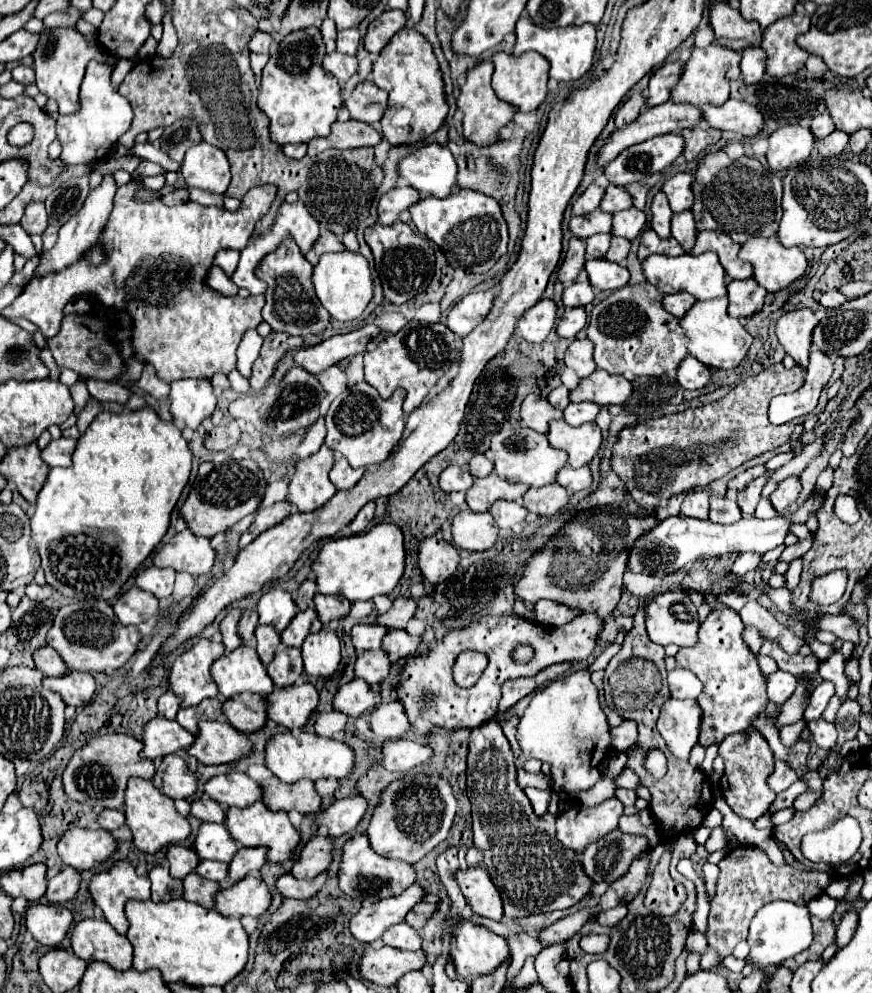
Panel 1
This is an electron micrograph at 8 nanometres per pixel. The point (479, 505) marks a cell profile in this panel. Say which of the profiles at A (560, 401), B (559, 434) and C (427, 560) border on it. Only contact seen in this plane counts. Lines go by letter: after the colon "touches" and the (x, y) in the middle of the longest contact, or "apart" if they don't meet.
A: apart
B: apart
C: apart

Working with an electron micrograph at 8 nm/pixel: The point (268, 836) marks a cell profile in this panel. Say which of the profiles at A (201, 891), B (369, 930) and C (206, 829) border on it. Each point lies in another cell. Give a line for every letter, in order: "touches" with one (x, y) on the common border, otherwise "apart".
A: apart
B: apart
C: touches (229, 834)

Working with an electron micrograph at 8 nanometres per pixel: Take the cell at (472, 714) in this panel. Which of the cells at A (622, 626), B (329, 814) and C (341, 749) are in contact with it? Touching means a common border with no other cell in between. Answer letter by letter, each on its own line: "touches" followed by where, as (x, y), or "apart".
A: touches (600, 630)
B: apart
C: apart

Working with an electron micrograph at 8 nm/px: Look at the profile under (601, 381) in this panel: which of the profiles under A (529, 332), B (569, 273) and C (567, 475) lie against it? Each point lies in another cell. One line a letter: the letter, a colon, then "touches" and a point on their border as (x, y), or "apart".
A: apart
B: apart
C: apart

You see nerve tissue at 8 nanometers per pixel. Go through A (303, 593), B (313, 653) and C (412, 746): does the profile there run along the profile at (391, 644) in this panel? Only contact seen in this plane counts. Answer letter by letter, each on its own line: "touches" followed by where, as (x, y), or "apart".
A: apart
B: apart
C: apart

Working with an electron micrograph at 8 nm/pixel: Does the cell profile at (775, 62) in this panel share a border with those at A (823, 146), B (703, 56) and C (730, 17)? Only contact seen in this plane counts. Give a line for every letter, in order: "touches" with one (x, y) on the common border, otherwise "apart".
A: apart
B: apart
C: touches (761, 37)

